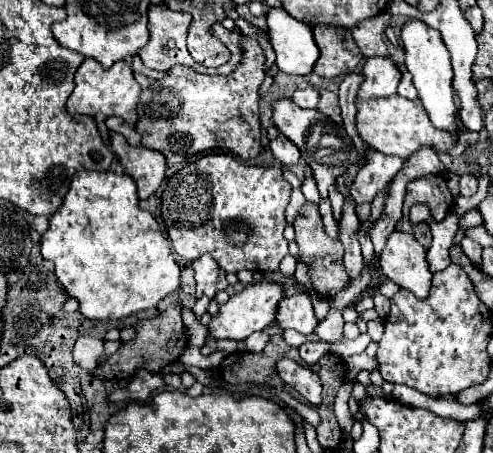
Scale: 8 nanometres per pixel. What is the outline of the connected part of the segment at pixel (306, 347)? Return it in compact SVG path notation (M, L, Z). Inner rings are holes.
M318 340L318 342L306 342L300 346L300 358L306 362L306 364L316 364L324 354L328 354L330 346L328 342L324 340Z

